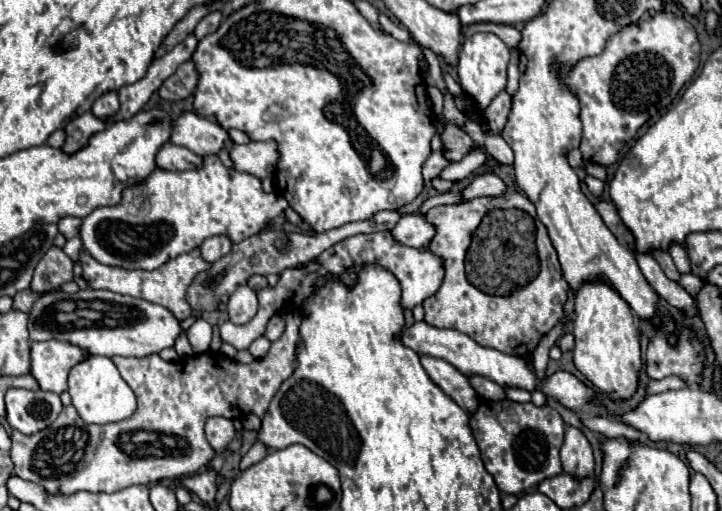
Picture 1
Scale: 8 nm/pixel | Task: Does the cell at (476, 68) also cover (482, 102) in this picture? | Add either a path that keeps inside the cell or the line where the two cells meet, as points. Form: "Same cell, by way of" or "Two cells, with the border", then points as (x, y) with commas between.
Same cell, by way of (478, 78), (486, 91)

